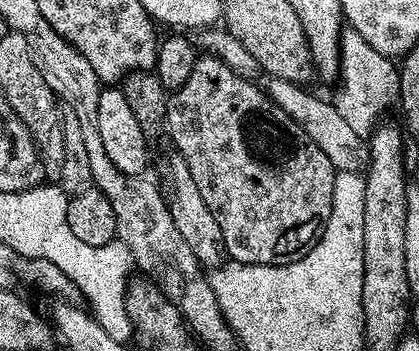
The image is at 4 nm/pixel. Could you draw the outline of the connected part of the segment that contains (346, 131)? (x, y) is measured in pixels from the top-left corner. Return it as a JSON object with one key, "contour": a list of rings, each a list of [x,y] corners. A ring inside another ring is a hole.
{"contour":[[[268,78],[266,82],[265,90],[270,99],[281,109],[285,109],[285,113],[289,113],[289,117],[293,117],[297,125],[301,125],[313,145],[317,145],[317,149],[321,149],[321,153],[329,157],[336,171],[362,172],[366,168],[369,162],[368,144],[361,137],[357,137],[357,133],[353,133],[353,128],[341,117],[341,113],[337,113],[334,102],[327,100],[326,103],[325,100],[318,99],[313,92],[306,91],[306,86],[298,83],[273,78]]]}

